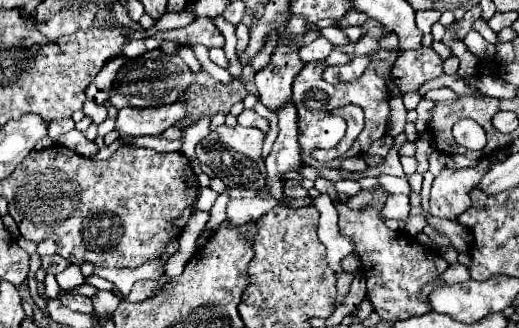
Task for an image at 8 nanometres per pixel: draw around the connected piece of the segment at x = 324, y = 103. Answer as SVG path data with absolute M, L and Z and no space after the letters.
M309 62L303 66L303 70L297 74L297 78L293 80L293 100L299 100L299 144L301 144L301 160L307 166L313 168L321 168L321 164L317 160L311 158L311 152L315 148L323 148L329 150L333 148L345 134L345 120L337 114L333 114L335 108L345 106L345 104L357 104L363 108L365 112L365 128L359 134L359 138L355 140L355 144L349 148L349 154L345 154L345 158L353 158L353 156L361 156L369 150L369 146L383 138L385 130L387 130L387 118L389 118L389 90L387 90L387 80L381 78L373 66L369 66L361 78L347 82L347 84L337 84L331 86L323 80L323 70L325 70L325 62Z

